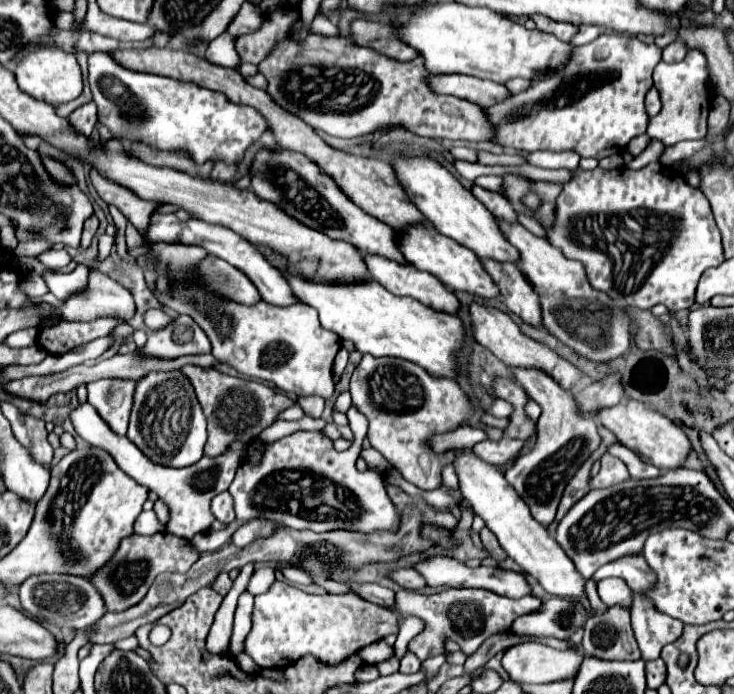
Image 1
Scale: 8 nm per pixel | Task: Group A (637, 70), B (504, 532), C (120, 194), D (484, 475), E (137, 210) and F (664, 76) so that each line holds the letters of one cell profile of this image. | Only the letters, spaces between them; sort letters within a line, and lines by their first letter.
A
B D
C E
F

